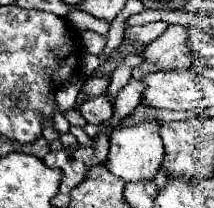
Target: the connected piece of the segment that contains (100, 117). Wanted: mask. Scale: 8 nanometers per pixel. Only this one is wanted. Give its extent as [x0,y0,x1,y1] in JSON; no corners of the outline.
[80,94,114,124]

